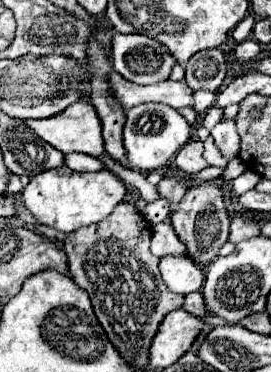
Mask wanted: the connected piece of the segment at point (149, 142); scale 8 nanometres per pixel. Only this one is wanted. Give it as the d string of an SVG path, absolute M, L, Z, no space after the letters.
M143 103L127 109L125 115L127 121L123 125L123 147L127 151L127 161L131 167L143 173L169 165L171 157L191 139L191 125L185 121L185 117L163 103Z

